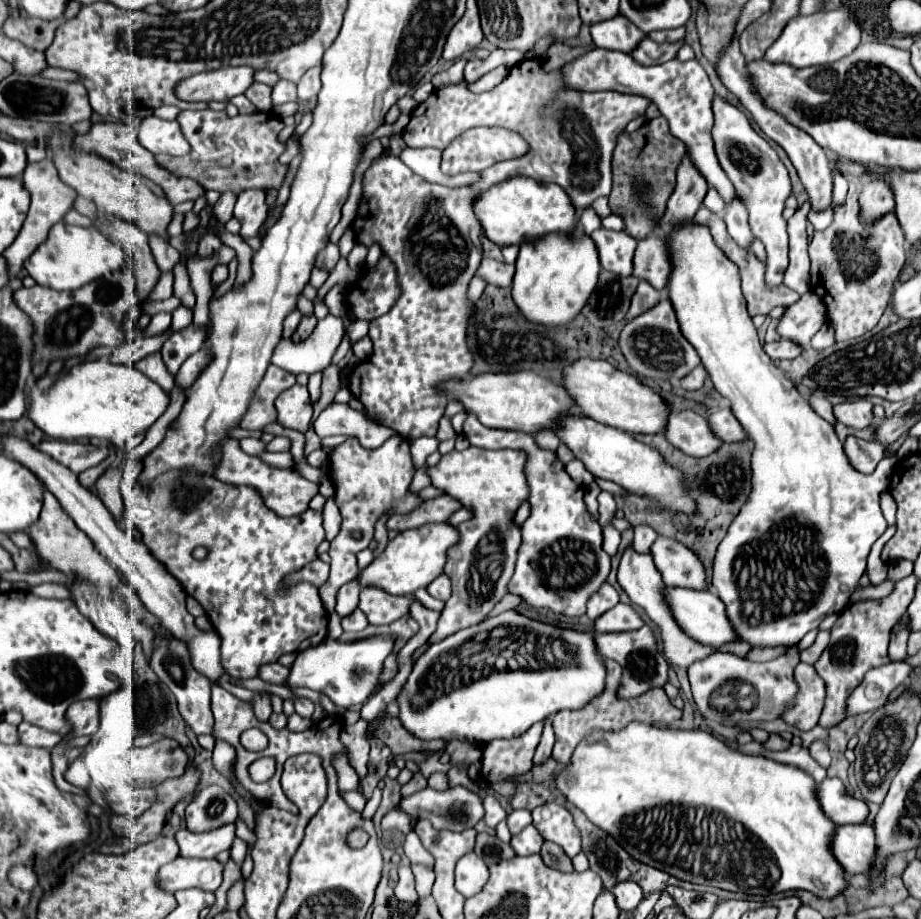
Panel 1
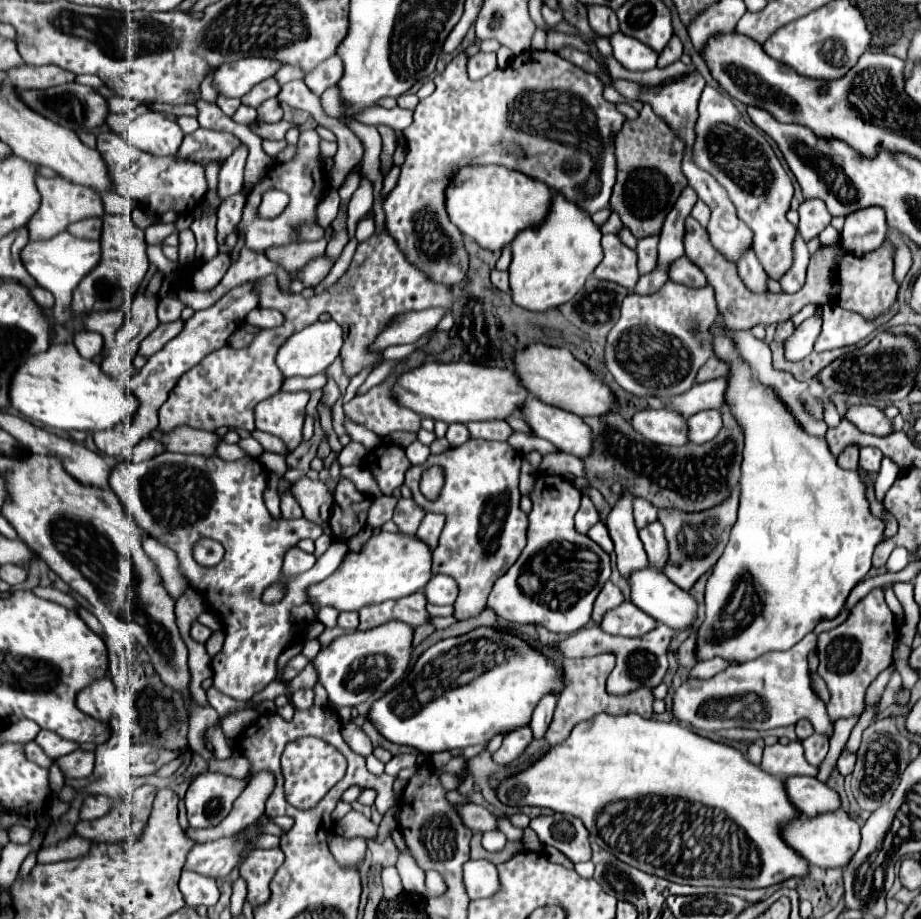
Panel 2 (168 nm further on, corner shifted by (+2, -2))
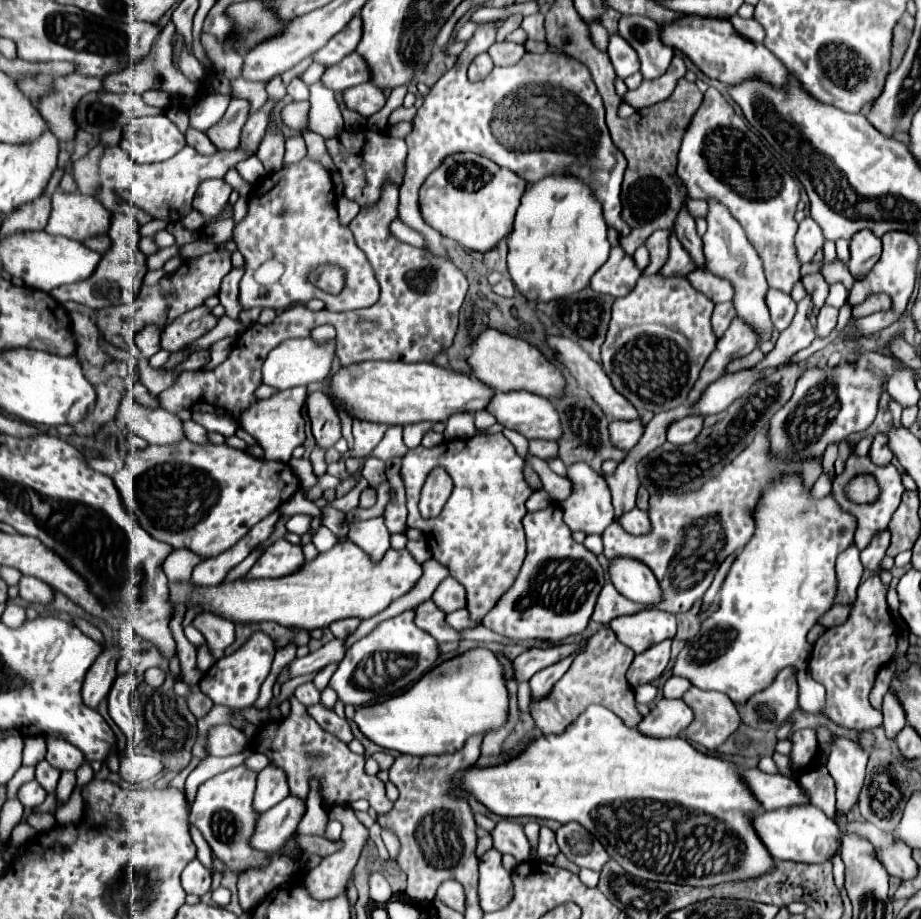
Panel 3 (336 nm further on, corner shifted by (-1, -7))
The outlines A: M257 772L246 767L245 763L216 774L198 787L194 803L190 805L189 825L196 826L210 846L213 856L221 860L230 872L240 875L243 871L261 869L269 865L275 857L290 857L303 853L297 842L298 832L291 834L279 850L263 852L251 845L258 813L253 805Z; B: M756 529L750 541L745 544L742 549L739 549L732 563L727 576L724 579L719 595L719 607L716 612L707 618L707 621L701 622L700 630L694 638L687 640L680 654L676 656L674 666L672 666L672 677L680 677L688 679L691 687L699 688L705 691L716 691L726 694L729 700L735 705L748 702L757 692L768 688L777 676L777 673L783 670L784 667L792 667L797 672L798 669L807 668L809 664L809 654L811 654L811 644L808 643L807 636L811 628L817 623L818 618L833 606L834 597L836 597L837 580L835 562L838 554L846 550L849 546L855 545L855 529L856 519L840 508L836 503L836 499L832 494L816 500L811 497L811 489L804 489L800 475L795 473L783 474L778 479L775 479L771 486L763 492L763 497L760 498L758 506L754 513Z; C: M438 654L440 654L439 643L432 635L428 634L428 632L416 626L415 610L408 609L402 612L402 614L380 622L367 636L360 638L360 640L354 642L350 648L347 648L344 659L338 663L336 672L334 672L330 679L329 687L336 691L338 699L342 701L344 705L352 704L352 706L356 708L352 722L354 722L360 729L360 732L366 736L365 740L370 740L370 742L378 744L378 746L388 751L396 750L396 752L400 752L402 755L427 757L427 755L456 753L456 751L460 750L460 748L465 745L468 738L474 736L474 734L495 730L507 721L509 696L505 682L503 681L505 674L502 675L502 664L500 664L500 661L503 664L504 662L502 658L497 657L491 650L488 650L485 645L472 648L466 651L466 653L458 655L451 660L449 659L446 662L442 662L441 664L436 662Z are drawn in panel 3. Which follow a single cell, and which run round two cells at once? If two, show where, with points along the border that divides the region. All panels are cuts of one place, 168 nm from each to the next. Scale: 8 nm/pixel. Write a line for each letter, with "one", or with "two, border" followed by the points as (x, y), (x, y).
A: one
B: one
C: two, border (437, 664), (406, 690), (388, 699), (355, 707)

